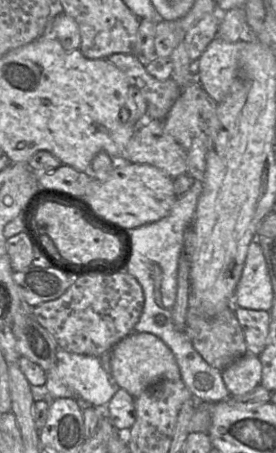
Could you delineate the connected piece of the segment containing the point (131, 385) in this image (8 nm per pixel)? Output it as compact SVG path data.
M133 332L114 345L109 355L112 378L134 398L159 381L182 380L172 351L153 334Z

